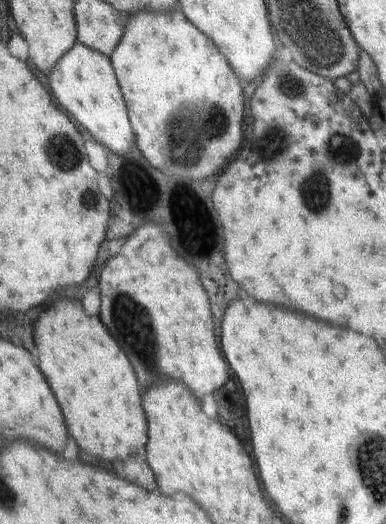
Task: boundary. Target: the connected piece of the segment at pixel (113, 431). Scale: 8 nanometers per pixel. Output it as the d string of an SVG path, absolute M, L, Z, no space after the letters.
M62 300L54 308L50 308L36 326L38 338L36 344L42 352L40 366L44 368L44 374L48 376L56 396L60 396L60 404L64 404L64 412L68 416L70 432L78 446L100 460L114 462L114 460L126 460L134 452L144 450L146 444L146 416L140 402L138 382L132 370L132 364L128 362L126 354L120 350L120 346L114 342L106 326L100 322L100 316L88 316L80 302L74 300Z

